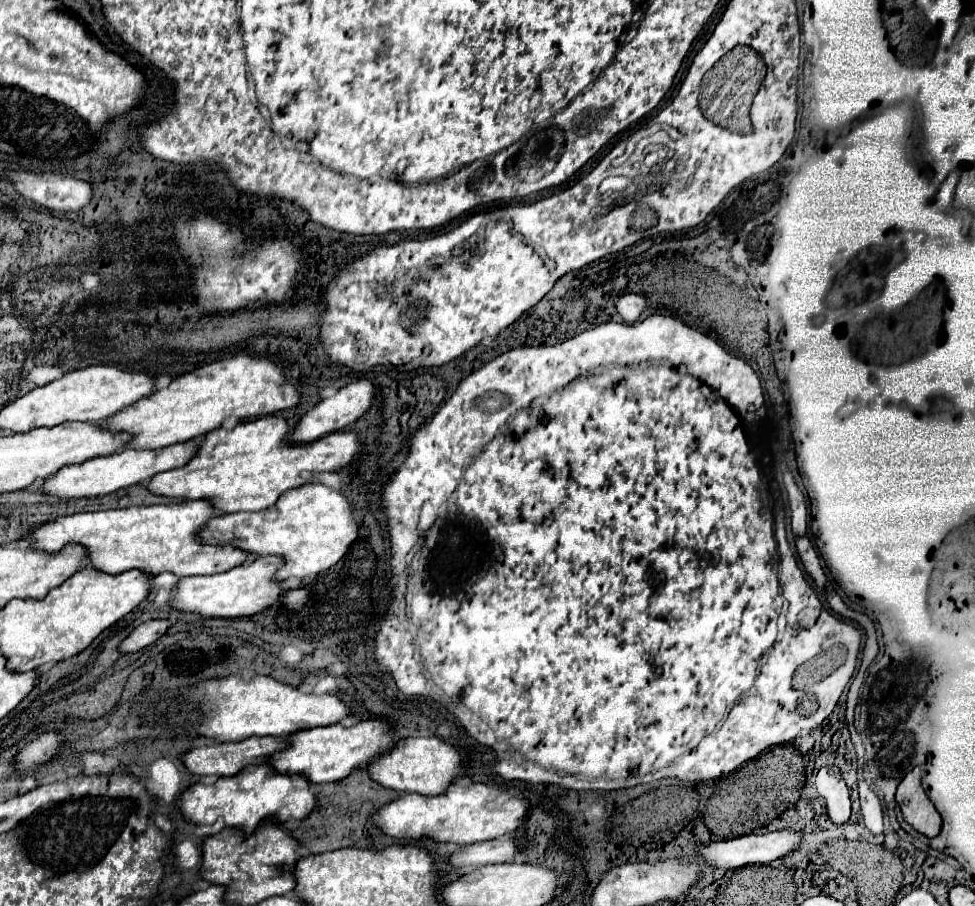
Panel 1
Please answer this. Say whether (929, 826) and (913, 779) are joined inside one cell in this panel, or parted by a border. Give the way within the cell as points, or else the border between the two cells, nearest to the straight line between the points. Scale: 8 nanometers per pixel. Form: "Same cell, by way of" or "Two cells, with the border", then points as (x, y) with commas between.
Same cell, by way of (914, 804)

